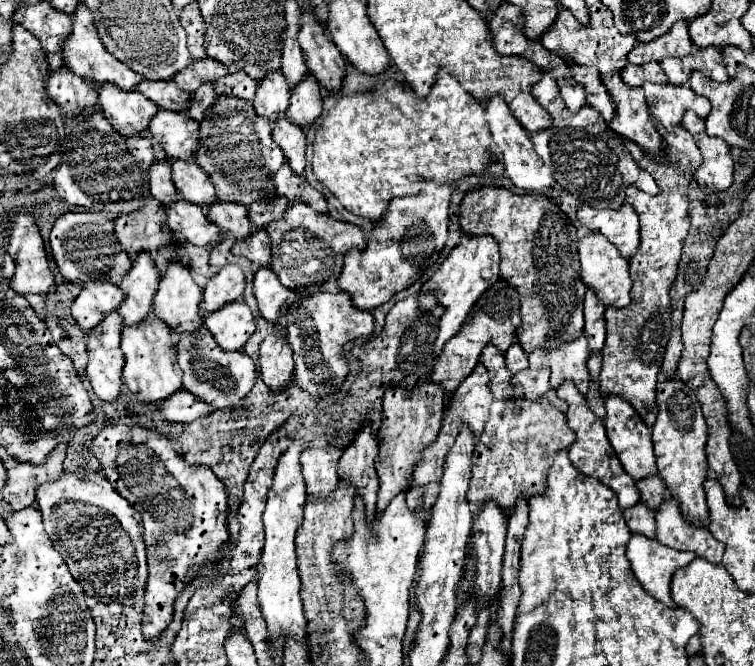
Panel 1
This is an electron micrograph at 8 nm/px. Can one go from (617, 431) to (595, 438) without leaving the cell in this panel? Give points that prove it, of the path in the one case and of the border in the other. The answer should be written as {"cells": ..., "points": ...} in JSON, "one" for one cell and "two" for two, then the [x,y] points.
{"cells":"two","points":[[603,418],[605,432],[610,445],[612,445],[612,449],[616,452],[624,471],[635,480]]}

